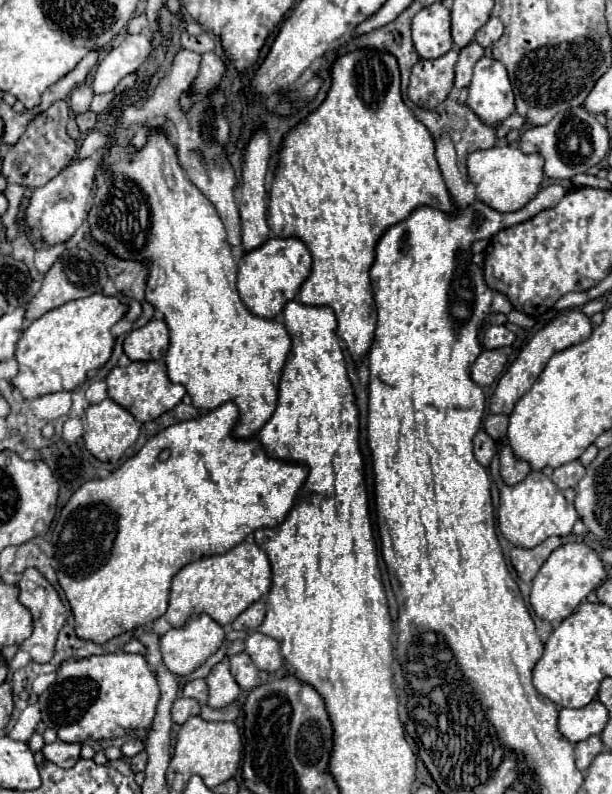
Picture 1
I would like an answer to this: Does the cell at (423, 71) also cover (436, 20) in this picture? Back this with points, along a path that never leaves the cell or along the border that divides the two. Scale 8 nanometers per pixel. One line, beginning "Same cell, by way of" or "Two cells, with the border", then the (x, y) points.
Two cells, with the border (420, 58), (437, 59), (437, 57), (445, 55), (445, 53), (448, 53), (452, 48), (455, 47)

